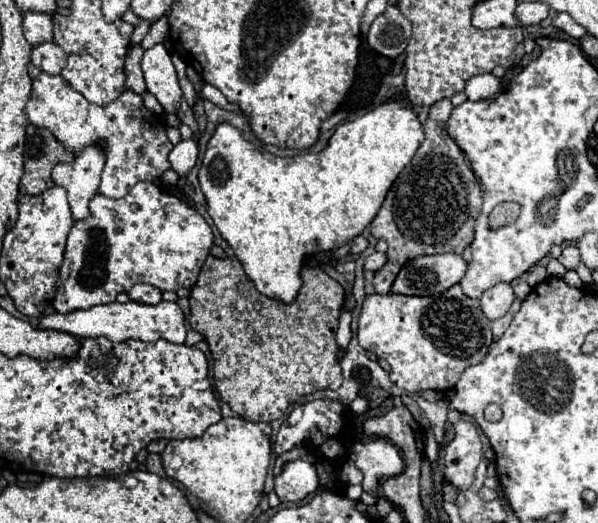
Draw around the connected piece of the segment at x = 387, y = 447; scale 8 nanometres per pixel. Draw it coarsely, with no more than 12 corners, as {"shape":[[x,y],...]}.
{"shape":[[386,438],[356,442],[350,458],[362,470],[362,488],[376,494],[380,480],[404,468]]}

